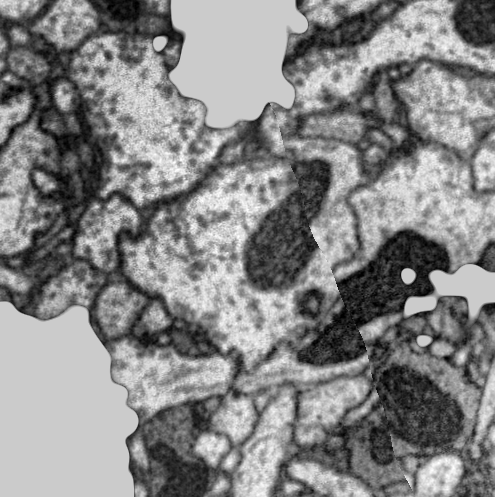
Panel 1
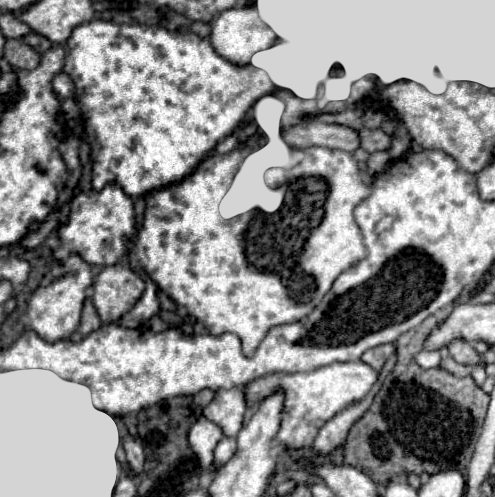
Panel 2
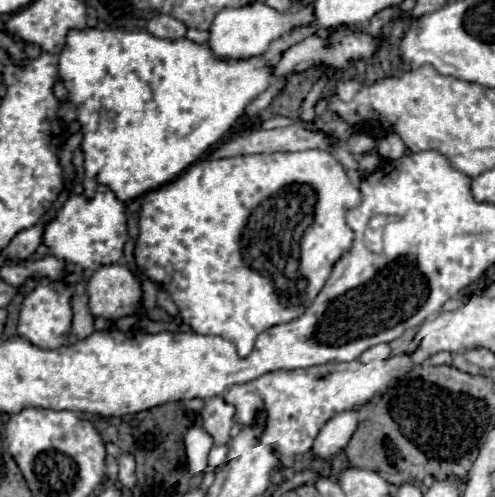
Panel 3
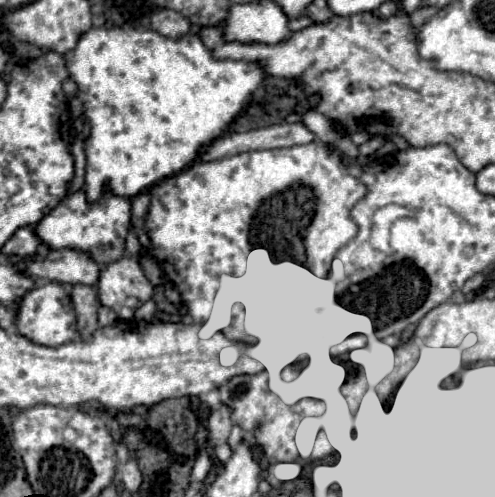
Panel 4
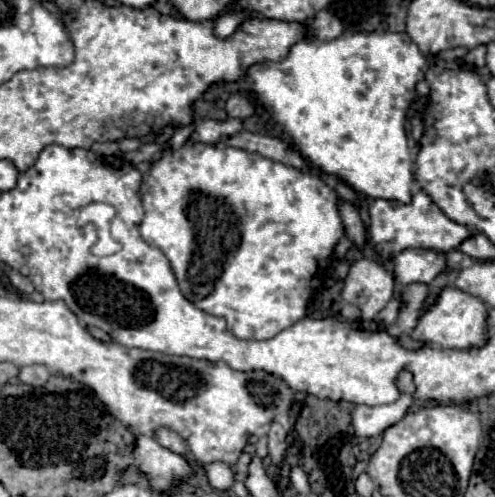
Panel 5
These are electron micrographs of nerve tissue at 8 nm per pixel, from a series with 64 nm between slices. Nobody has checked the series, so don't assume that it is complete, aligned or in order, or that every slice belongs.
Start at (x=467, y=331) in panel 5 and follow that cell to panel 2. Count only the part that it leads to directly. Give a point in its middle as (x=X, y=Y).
(x=54, y=311)

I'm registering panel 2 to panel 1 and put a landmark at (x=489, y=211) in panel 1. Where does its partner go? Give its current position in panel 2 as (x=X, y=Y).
(x=494, y=222)

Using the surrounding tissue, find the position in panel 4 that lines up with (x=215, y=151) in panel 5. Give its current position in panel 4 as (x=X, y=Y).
(x=279, y=151)

